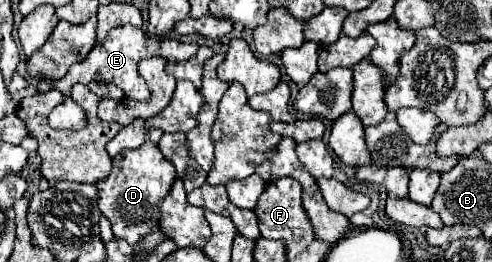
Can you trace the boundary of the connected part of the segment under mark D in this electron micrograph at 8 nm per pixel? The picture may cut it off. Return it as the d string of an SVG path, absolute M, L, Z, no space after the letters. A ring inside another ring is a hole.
M145 142L135 150L123 150L113 158L113 168L107 178L99 180L99 208L113 226L117 238L125 238L131 244L139 242L143 236L159 228L157 204L171 190L175 182L175 166L163 158L161 150L153 142Z

